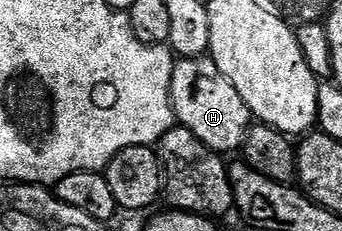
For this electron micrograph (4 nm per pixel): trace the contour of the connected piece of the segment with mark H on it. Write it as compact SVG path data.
M209 56L179 58L176 61L171 81L171 107L178 125L193 132L201 144L224 156L230 155L230 150L238 151L242 147L253 125L251 109Z

